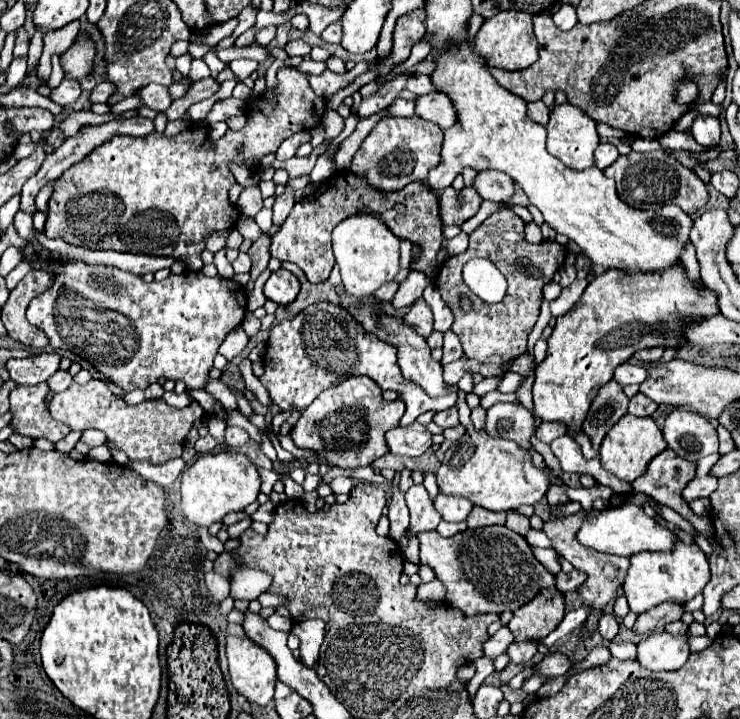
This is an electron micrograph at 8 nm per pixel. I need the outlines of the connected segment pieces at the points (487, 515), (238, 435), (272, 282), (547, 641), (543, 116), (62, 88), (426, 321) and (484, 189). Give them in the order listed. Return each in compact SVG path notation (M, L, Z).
M474 507L468 515L468 527L470 529L476 529L476 527L488 527L488 525L504 525L506 521L506 513L500 511L500 513L492 513L484 507Z
M226 427L226 435L224 435L224 441L228 447L242 447L246 441L248 441L248 433L240 427Z
M278 269L276 273L270 275L270 279L264 285L264 295L266 299L278 303L278 305L288 305L296 299L300 291L300 283L296 275L292 275L286 269Z
M582 605L582 607L576 609L576 611L566 613L566 617L562 619L562 623L560 623L550 635L546 635L546 637L540 641L540 645L544 645L544 647L552 647L558 639L562 639L562 637L570 635L572 631L576 631L586 619L588 619L588 609L586 609L586 605Z
M542 101L528 103L528 117L532 117L532 121L546 125L548 123L548 113L550 113L550 109Z
M64 77L62 83L56 89L52 89L50 95L48 95L50 101L54 101L62 107L76 103L78 97L80 97L80 83L74 81L74 79L68 79L68 77Z
M418 299L418 301L414 301L414 303L410 305L410 311L406 313L404 321L406 321L416 333L420 333L422 337L428 337L428 335L432 333L432 323L434 323L434 319L432 319L432 311L430 311L430 307L428 307L428 303L426 303L424 299Z
M478 173L474 179L474 187L482 199L494 203L506 203L514 195L514 181L506 173Z

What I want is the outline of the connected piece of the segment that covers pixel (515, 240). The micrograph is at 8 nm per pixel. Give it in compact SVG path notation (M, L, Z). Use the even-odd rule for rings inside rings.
M508 205L492 213L476 231L472 231L468 251L448 257L440 267L440 275L436 277L440 295L454 313L452 331L458 335L464 355L480 363L506 365L516 357L520 357L522 353L526 353L528 335L540 313L540 301L542 301L540 289L552 281L552 275L562 267L564 259L566 249L556 241L542 241L538 245L530 245L528 241L524 241L524 223ZM474 257L490 259L494 265L498 265L498 269L506 277L508 289L506 297L500 303L488 305L466 287L462 279L462 265ZM462 295L472 301L470 311L462 311L460 307Z

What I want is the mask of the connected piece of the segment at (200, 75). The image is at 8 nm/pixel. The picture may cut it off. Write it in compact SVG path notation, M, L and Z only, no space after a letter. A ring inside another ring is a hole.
M194 59L192 69L190 69L190 79L198 81L198 79L204 79L204 77L208 77L208 65L202 59Z

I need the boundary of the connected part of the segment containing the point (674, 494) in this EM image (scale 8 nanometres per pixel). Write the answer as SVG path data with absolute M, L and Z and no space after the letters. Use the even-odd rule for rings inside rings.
M664 449L660 455L656 455L656 457L650 461L648 471L646 471L640 479L636 479L636 481L632 483L632 487L634 487L634 491L640 491L640 493L650 495L650 497L652 497L654 501L658 501L658 503L672 507L676 513L680 513L684 519L688 519L694 529L706 533L706 535L710 537L714 549L720 549L720 547L718 547L718 541L714 541L716 537L714 537L714 529L712 529L710 519L708 519L708 517L696 517L696 515L690 511L690 507L688 507L688 503L684 501L684 497L682 497L682 489L686 487L688 481L694 479L694 473L696 473L696 463L684 461L684 459L678 457L672 449Z

